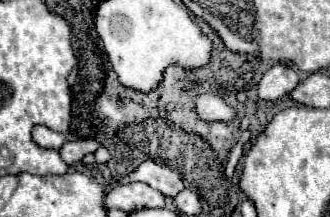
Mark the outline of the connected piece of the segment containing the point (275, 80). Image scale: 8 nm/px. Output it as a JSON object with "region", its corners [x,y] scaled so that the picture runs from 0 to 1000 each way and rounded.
{"region":[[[830,295],[806,323],[782,378],[782,442],[794,461],[842,461],[885,424],[909,378],[909,350],[891,313],[867,295]]]}

